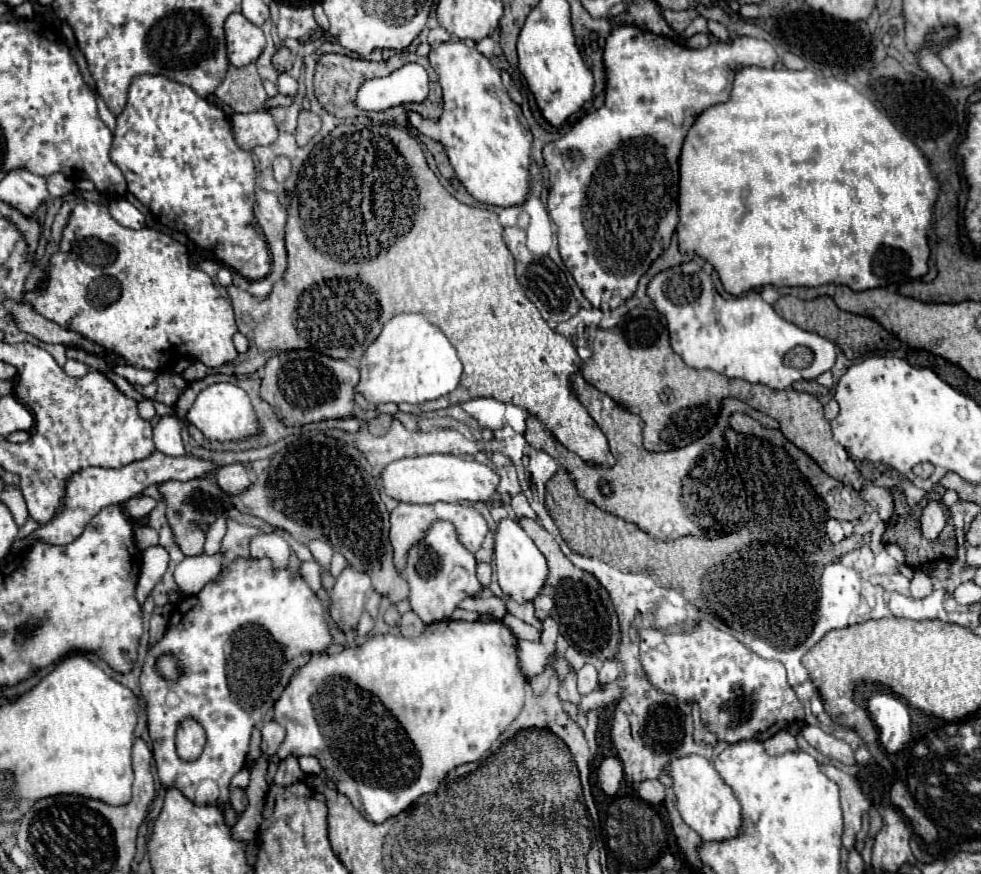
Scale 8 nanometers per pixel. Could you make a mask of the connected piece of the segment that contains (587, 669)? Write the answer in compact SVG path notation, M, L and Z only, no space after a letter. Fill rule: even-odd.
M584 665L576 675L578 675L578 691L582 695L586 695L598 687L598 673L592 665Z

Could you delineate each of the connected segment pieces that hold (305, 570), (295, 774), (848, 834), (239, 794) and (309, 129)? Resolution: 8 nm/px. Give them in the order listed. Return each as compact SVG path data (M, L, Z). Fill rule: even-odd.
M314 561L302 563L302 567L300 567L300 577L308 583L308 587L310 587L314 593L318 593L318 589L320 589L320 567L318 567Z
M288 755L284 761L280 761L278 765L278 771L276 771L276 777L274 777L274 783L276 785L292 785L292 783L298 783L304 779L304 773L298 765L298 757L296 755Z
M820 763L820 771L840 787L840 801L842 801L842 811L844 811L842 843L844 843L846 849L852 849L854 837L860 829L862 813L870 809L870 801L864 797L864 793L862 793L854 775L848 775L842 769L828 765L828 763Z
M232 789L230 791L230 803L234 807L236 813L244 813L246 805L248 805L248 799L246 799L246 791L244 789Z
M302 109L300 111L300 117L298 117L298 133L296 133L296 141L300 145L304 145L306 141L310 141L310 137L316 135L316 131L320 129L320 125L311 125L310 121L304 120L304 116L308 114L309 111Z

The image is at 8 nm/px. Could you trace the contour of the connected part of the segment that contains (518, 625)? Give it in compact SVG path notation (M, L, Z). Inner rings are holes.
M506 615L502 621L504 621L506 625L510 625L510 627L512 627L512 633L514 633L518 639L540 641L540 631L538 631L536 627L528 625L528 623L524 623L524 621L520 621L520 619L516 619L516 617L512 617L512 615Z

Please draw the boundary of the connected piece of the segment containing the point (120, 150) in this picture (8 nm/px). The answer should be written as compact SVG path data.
M142 75L130 85L128 103L116 117L116 123L110 159L122 169L128 191L144 203L162 225L184 233L196 247L210 251L216 261L236 269L236 273L250 281L266 277L272 261L268 245L256 229L256 167L252 153L236 143L230 119L226 119L224 111L198 97L186 85L168 81L162 75Z

